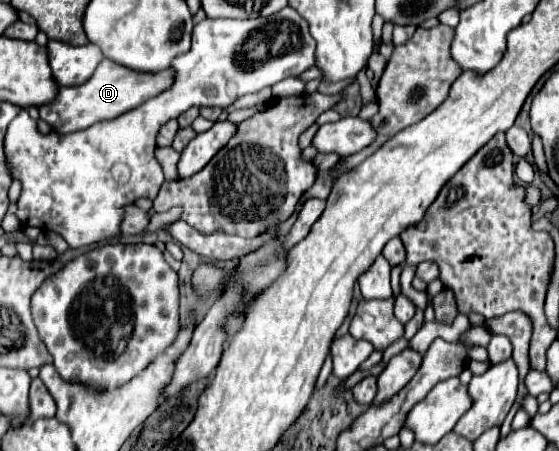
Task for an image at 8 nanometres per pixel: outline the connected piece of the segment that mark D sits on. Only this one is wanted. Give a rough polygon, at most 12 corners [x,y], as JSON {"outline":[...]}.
{"outline":[[102,60],[60,88],[40,118],[60,134],[138,108],[170,86],[170,68],[138,74]]}

